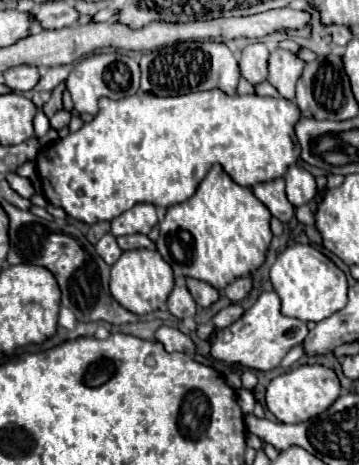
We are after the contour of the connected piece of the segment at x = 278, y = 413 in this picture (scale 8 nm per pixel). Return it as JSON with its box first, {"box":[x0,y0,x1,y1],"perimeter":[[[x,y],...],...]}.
{"box":[266,365,340,423],"perimeter":[[[300,365],[270,381],[266,389],[266,407],[282,423],[302,423],[326,411],[340,395],[340,381],[336,373],[322,365]]]}

